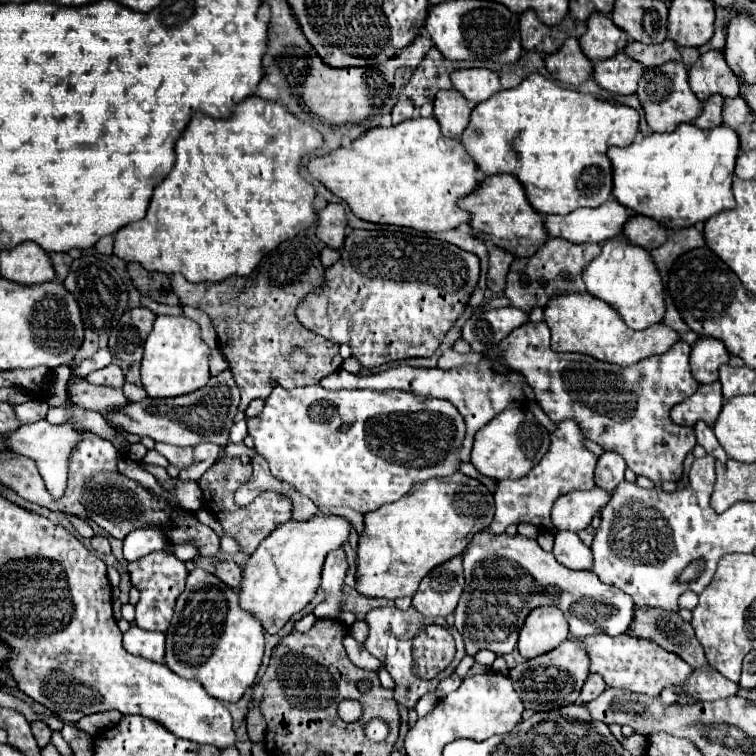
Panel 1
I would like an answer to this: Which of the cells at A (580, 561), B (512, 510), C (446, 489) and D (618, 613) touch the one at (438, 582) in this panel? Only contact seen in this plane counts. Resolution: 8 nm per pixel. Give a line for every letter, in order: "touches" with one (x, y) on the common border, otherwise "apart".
A: apart
B: apart
C: touches (431, 570)
D: touches (463, 586)

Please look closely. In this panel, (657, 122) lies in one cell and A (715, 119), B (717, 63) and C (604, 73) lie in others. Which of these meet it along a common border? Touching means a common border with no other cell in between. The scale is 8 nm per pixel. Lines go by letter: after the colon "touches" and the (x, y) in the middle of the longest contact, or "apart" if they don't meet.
A: touches (699, 114)
B: touches (691, 88)
C: touches (639, 81)

